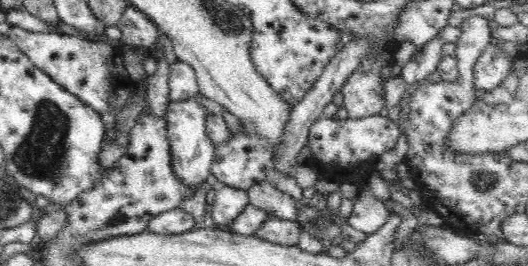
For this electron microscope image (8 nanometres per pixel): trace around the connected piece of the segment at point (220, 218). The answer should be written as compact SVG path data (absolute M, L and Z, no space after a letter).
M226 187L220 188L214 196L211 218L215 221L217 228L223 228L249 202L247 191L238 190L237 188Z

